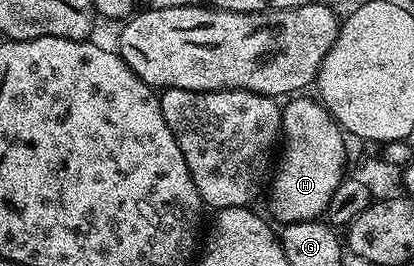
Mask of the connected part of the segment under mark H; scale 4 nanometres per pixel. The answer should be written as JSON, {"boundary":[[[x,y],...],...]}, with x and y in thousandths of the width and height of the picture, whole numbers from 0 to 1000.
{"boundary":[[[739,357],[713,361],[708,372],[693,376],[700,383],[681,395],[681,492],[676,504],[681,594],[667,605],[667,632],[659,639],[657,677],[650,684],[650,695],[655,692],[655,805],[650,801],[650,812],[664,835],[671,827],[671,838],[681,846],[775,820],[792,778],[792,748],[802,748],[802,718],[812,718],[812,703],[831,673],[826,632],[836,620],[836,545],[826,534],[829,489],[773,376],[729,361]]]}

